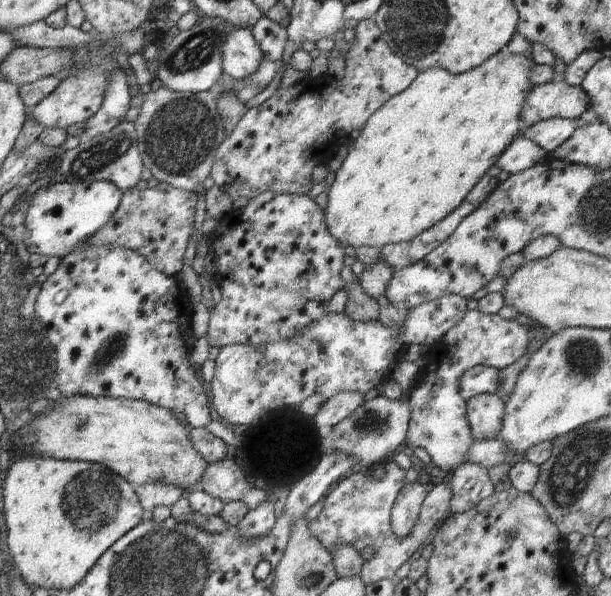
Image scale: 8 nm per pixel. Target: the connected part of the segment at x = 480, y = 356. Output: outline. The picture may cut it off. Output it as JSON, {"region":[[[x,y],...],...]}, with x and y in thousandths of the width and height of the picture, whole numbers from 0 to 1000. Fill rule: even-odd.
{"region":[[[784,518],[764,520],[758,534],[738,554],[728,559],[709,581],[692,587],[694,607],[691,617],[679,631],[679,648],[673,654],[668,673],[671,674],[671,706],[663,745],[679,752],[699,755],[707,768],[707,780],[722,790],[740,792],[764,773],[768,752],[776,743],[776,735],[764,705],[763,671],[751,661],[753,631],[769,617],[781,612],[807,616],[822,621],[828,614],[848,606],[863,591],[864,577],[871,569],[867,550],[853,547],[843,537],[827,537],[813,529],[791,527]]]}

